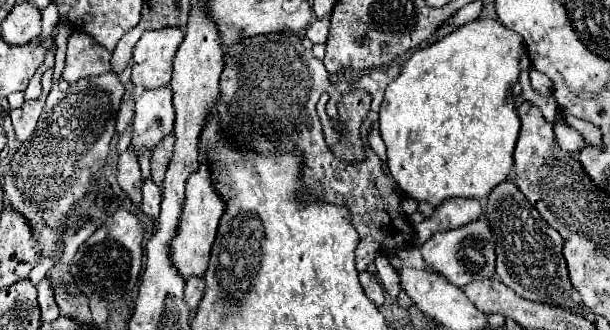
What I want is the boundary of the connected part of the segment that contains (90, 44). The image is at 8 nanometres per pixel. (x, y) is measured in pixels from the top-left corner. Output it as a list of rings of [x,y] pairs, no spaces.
[[[73,31],[67,49],[63,79],[69,83],[75,83],[79,77],[97,77],[111,71],[111,51],[85,31]]]

